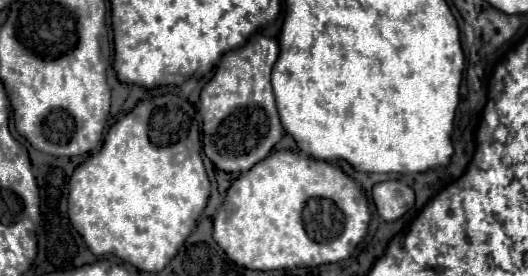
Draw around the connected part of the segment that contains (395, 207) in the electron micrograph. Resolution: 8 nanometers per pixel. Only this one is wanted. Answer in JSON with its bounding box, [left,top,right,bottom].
[372,181,414,221]

